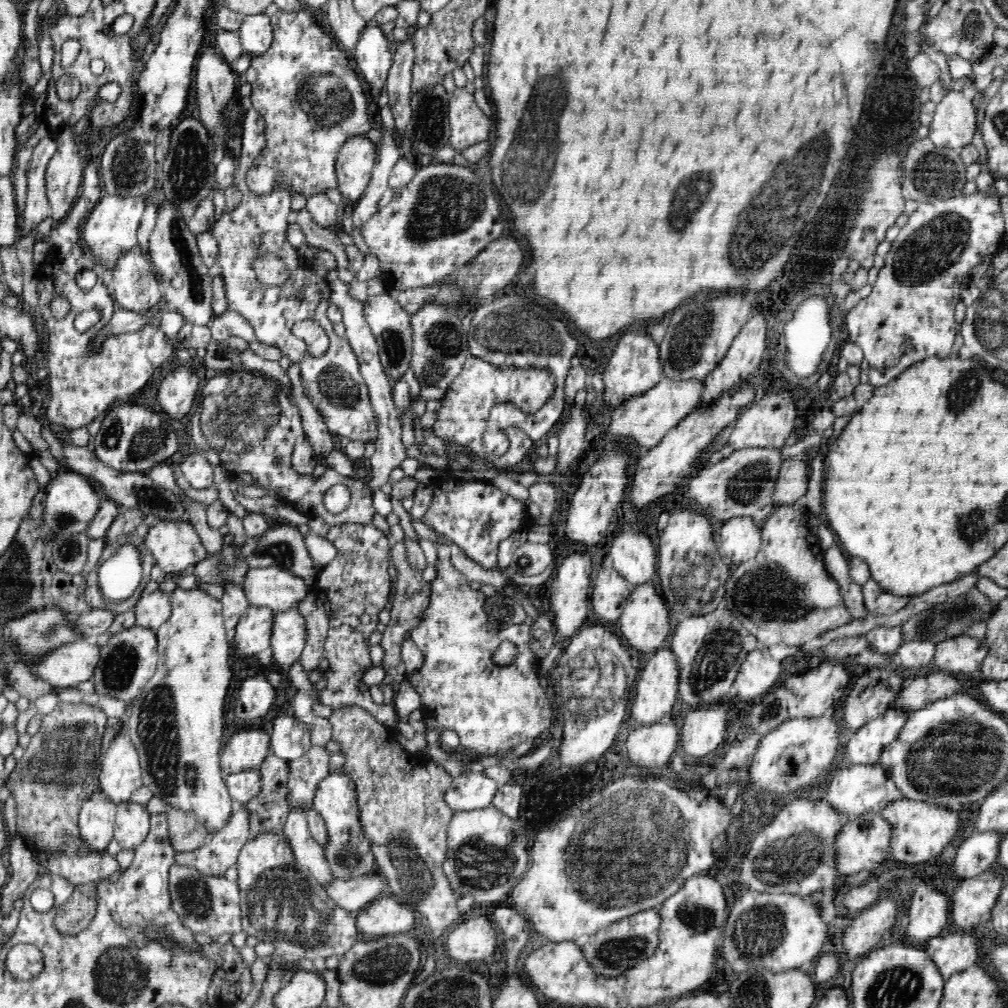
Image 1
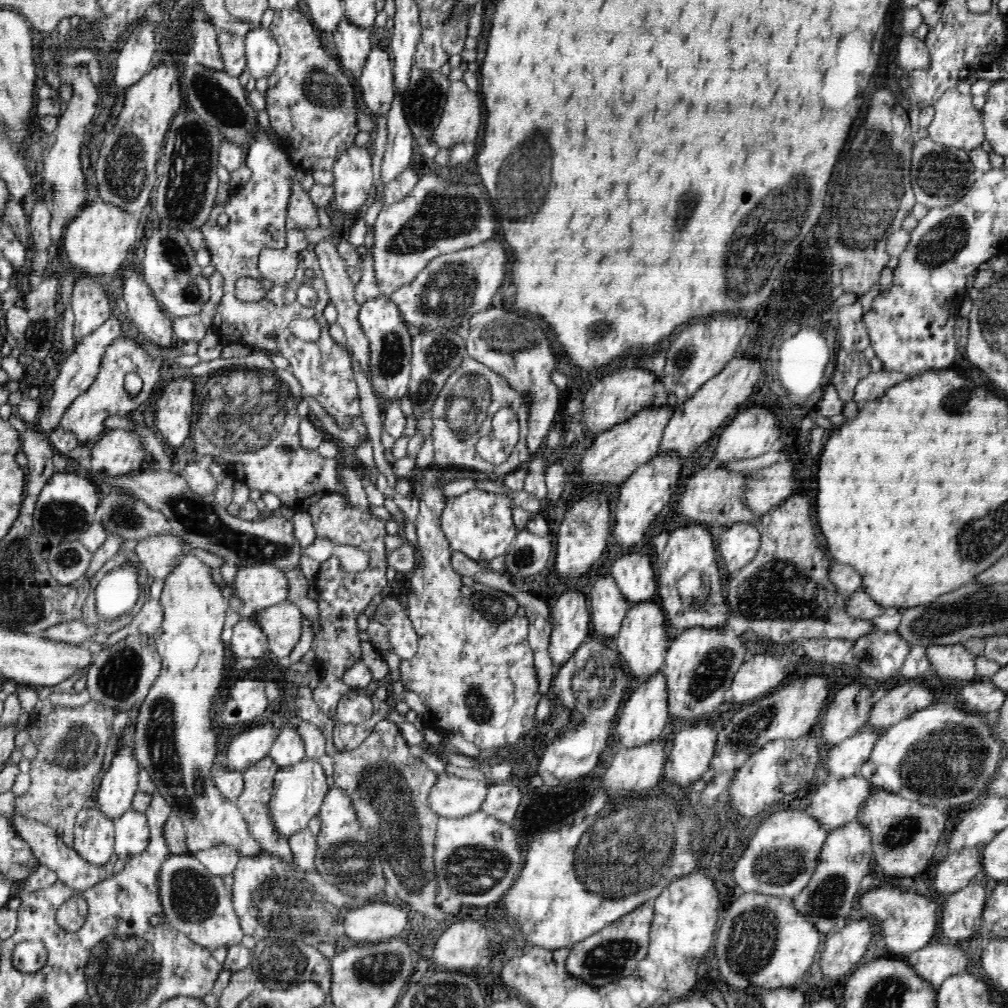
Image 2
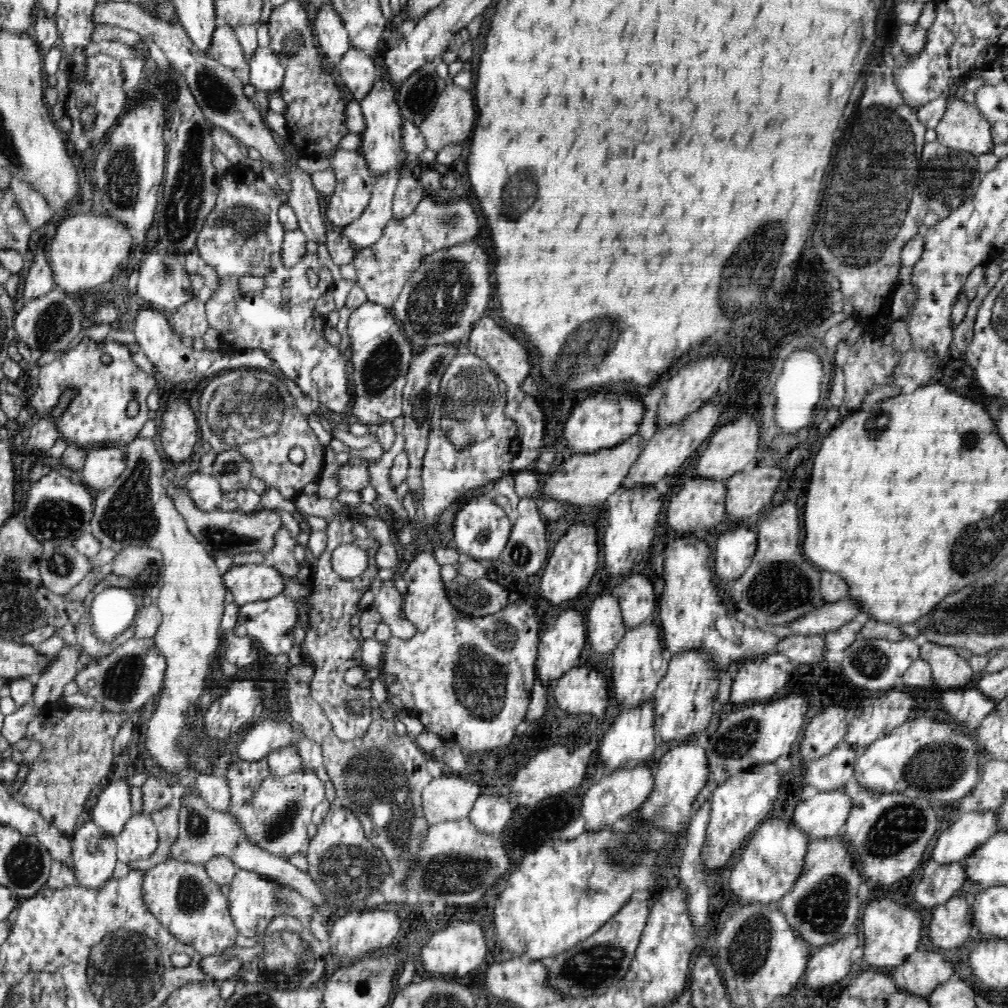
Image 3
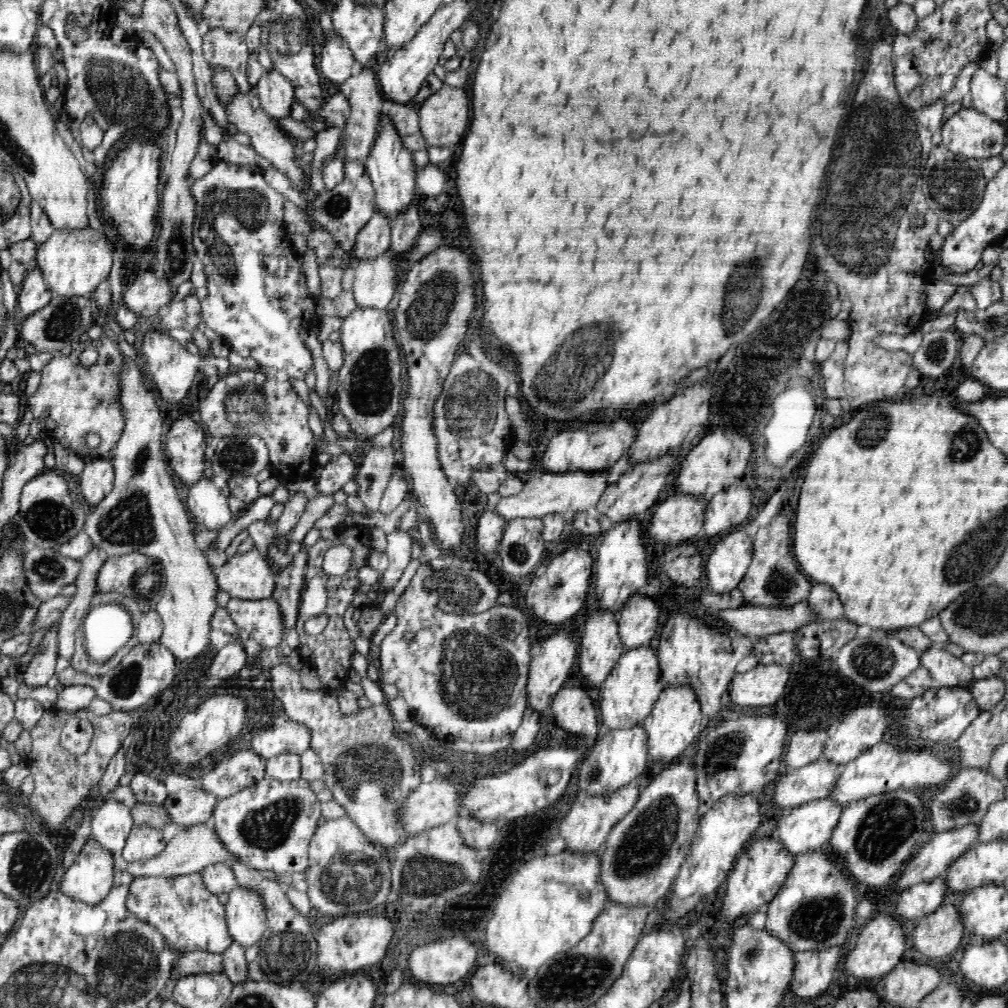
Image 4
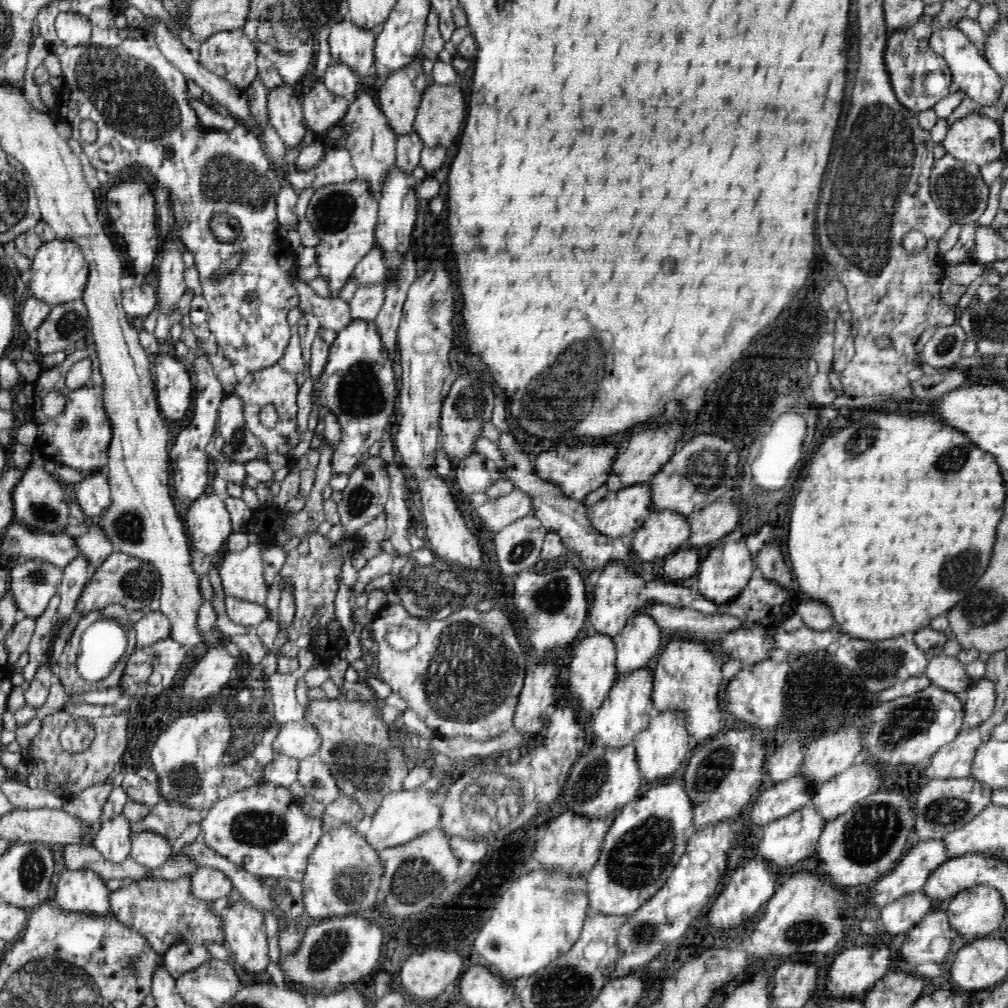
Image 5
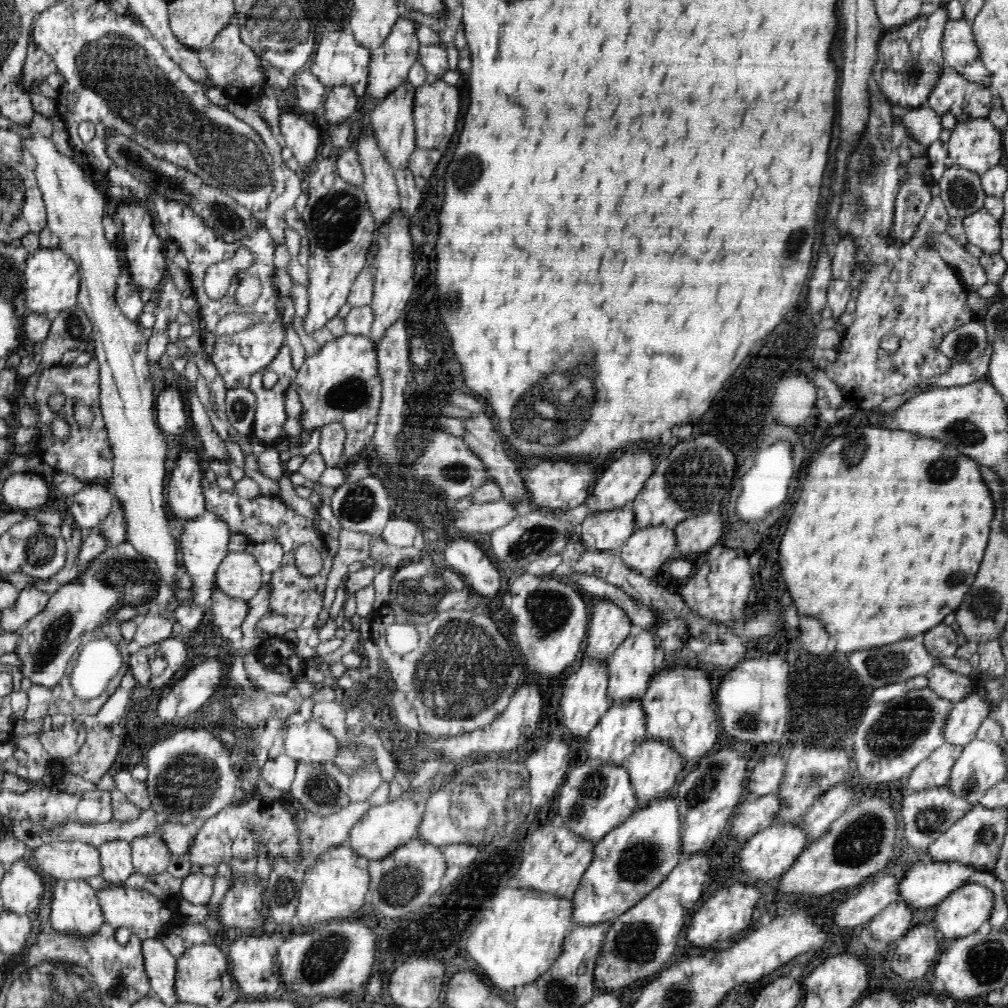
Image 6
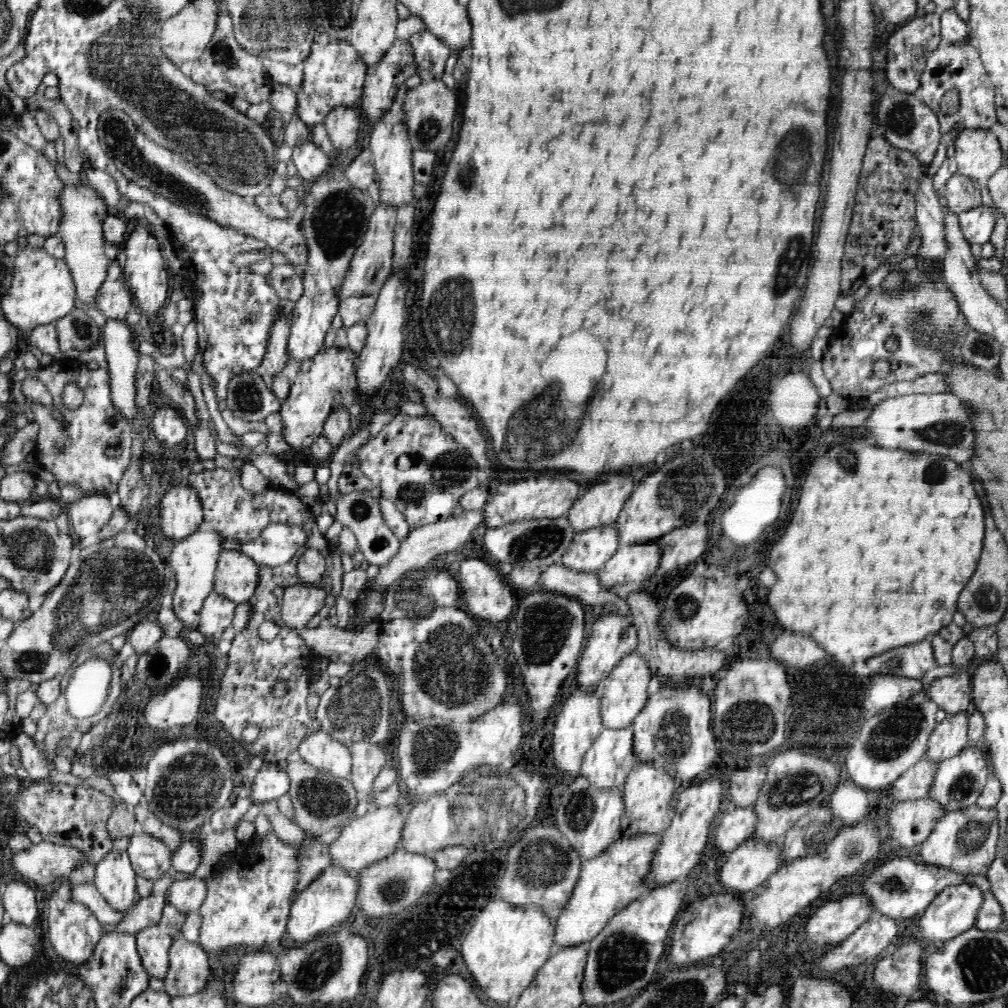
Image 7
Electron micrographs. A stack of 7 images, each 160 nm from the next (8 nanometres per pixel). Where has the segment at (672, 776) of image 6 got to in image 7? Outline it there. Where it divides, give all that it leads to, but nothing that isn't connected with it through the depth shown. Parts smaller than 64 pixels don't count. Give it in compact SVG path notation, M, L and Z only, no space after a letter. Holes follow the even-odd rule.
M636 762L622 786L621 796L624 797L624 814L618 836L638 838L638 836L661 836L670 826L672 820L670 800L676 793L676 783L664 770L658 770L652 764Z

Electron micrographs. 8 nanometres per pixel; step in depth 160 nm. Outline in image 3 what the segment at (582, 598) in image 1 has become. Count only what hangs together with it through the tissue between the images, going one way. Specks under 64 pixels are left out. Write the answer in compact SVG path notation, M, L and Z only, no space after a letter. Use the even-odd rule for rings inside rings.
M567 607L556 616L556 623L546 629L539 638L536 674L544 685L550 688L551 682L560 678L578 665L582 648L587 642L587 628L584 625L584 616L574 607Z

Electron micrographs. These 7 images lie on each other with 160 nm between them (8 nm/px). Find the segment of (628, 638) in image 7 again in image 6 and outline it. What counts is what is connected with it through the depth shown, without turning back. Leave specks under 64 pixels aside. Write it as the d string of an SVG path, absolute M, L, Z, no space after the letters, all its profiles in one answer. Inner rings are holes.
M597 600L594 612L592 612L592 616L590 616L585 638L585 641L588 642L584 654L586 658L600 660L601 662L607 662L607 664L609 664L609 660L612 659L616 648L618 648L630 634L630 626L632 626L632 621L622 608L616 606L610 600Z

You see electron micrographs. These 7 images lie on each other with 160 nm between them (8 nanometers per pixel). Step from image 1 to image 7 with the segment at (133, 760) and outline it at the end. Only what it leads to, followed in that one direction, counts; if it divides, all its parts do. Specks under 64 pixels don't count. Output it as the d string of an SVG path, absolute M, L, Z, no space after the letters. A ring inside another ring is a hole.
M112 847L95 864L93 882L110 908L128 912L134 906L136 875L127 851Z

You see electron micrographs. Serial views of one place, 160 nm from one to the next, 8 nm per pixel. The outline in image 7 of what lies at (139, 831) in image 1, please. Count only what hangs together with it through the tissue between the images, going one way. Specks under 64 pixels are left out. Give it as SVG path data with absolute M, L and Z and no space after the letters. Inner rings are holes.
M146 832L132 835L126 851L134 872L152 881L168 875L172 867L169 845Z

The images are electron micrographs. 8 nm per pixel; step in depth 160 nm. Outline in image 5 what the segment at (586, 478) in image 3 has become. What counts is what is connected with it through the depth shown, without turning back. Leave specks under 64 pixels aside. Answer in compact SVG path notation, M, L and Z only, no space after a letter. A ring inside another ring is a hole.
M515 488L507 495L489 498L475 511L488 531L498 533L514 521L532 515L532 501L528 493Z

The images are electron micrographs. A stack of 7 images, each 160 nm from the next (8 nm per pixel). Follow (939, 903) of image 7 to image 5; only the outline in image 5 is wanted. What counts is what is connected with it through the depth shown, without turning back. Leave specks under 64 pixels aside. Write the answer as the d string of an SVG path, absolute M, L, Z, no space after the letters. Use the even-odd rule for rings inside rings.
M988 885L975 886L959 892L949 902L946 915L956 939L960 934L984 937L1004 920L1005 904L1000 893Z

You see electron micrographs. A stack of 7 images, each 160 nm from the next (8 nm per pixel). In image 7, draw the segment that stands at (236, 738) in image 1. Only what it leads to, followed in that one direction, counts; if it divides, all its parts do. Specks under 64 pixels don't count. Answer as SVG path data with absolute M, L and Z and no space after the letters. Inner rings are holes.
M319 728L307 733L297 748L304 762L316 769L332 772L333 776L349 778L351 774L352 757L350 749L328 736L324 729Z

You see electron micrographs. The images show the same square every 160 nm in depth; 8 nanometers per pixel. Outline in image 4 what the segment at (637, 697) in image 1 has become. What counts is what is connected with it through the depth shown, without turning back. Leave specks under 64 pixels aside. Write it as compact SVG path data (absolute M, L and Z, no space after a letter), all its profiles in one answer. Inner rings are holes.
M642 724L628 729L612 729L590 747L590 754L578 770L578 788L588 794L616 794L622 787L634 782L648 764L648 749Z

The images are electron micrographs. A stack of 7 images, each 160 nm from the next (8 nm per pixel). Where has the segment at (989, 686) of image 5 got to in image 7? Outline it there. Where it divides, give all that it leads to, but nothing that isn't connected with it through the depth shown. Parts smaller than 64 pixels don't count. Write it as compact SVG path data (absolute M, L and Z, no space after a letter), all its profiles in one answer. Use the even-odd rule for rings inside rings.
M969 712L947 716L930 734L925 756L928 760L940 762L958 756L970 743L968 740Z

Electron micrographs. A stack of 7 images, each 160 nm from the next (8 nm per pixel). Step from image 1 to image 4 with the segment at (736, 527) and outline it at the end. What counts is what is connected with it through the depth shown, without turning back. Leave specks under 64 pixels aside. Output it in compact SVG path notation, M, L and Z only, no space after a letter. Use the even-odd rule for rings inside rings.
M733 530L722 536L706 560L706 578L710 591L728 594L743 581L753 558L752 538Z

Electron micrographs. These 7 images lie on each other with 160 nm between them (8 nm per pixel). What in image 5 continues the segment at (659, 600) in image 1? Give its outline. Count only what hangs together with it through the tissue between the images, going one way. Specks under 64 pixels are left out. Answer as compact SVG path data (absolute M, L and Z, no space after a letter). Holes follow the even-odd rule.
M648 667L624 678L616 676L608 697L592 717L592 730L597 746L619 749L636 742L638 734L647 728L655 713L651 697L652 680L653 672Z

